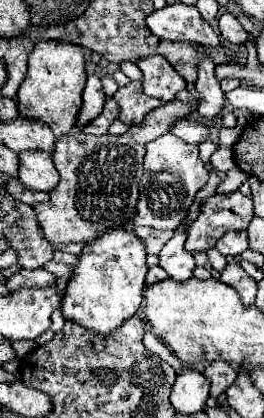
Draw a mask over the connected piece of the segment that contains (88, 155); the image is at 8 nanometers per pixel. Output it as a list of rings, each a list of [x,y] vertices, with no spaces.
[[[173,100],[151,110],[141,124],[131,126],[121,136],[93,136],[85,132],[71,132],[69,136],[59,138],[55,142],[53,162],[59,170],[61,182],[55,190],[49,192],[49,202],[35,206],[35,214],[45,238],[51,244],[87,244],[111,228],[131,224],[135,218],[135,202],[139,200],[145,144],[165,134],[175,120],[187,118],[191,112],[191,104]]]

